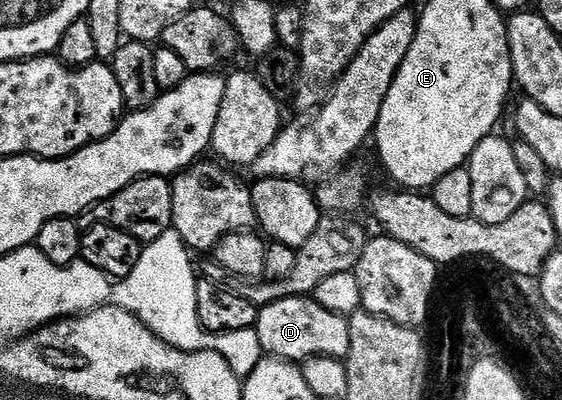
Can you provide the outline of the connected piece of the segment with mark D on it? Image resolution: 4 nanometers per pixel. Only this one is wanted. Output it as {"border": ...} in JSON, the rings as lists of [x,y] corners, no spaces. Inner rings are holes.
{"border":[[[313,297],[285,298],[261,307],[256,327],[263,351],[271,358],[302,363],[312,356],[332,356],[345,359],[350,343],[350,323],[347,315],[328,312]]]}

